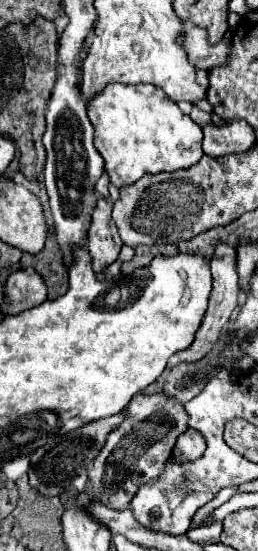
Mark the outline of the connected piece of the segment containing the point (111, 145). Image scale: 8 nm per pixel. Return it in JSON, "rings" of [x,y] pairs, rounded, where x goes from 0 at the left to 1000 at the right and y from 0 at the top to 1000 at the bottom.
{"rings":[[[419,151],[341,183],[341,212],[364,227],[372,270],[411,296],[403,307],[457,343],[574,314],[729,307],[783,285],[783,234],[620,158]]]}

